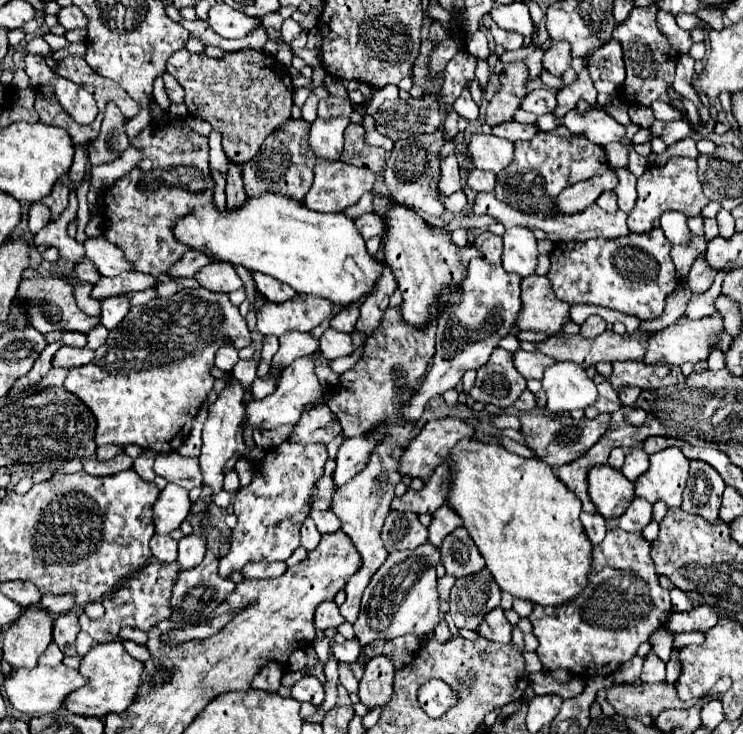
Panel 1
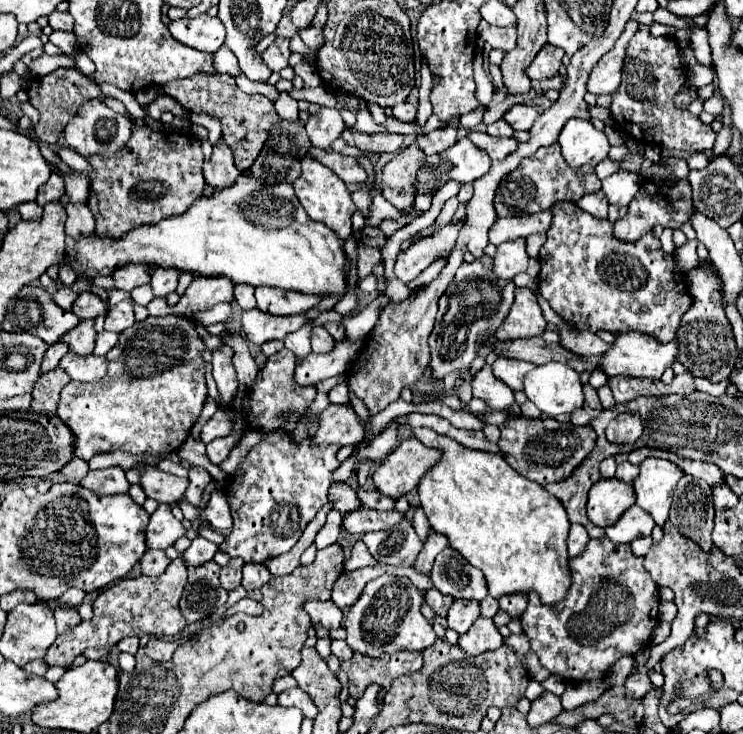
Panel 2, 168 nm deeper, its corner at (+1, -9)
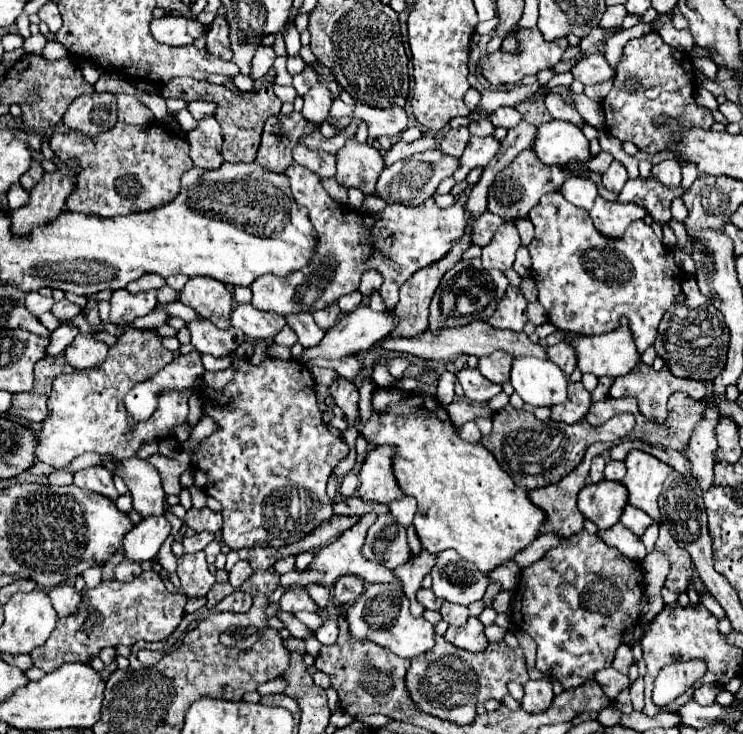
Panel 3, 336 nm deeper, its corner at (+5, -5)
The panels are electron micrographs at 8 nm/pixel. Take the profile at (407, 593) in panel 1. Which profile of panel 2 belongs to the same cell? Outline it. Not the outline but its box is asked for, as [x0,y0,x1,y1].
[344,575,436,657]

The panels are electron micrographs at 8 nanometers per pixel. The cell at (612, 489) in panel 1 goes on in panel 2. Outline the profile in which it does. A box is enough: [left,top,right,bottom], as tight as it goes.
[586,479,634,527]

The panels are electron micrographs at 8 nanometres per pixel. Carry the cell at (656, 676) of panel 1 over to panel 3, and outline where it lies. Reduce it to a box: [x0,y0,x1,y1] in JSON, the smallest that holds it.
[594,667,630,699]

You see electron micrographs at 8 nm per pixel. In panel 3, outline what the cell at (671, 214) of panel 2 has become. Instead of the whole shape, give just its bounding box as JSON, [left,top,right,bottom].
[588,197,648,239]

